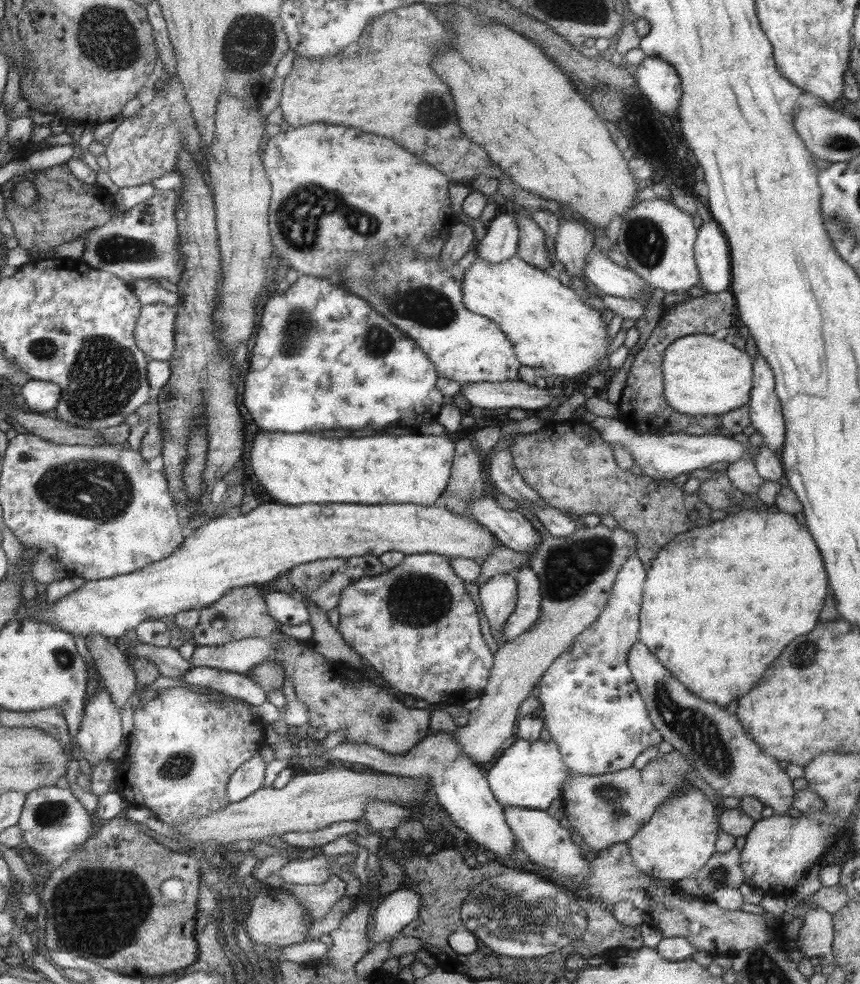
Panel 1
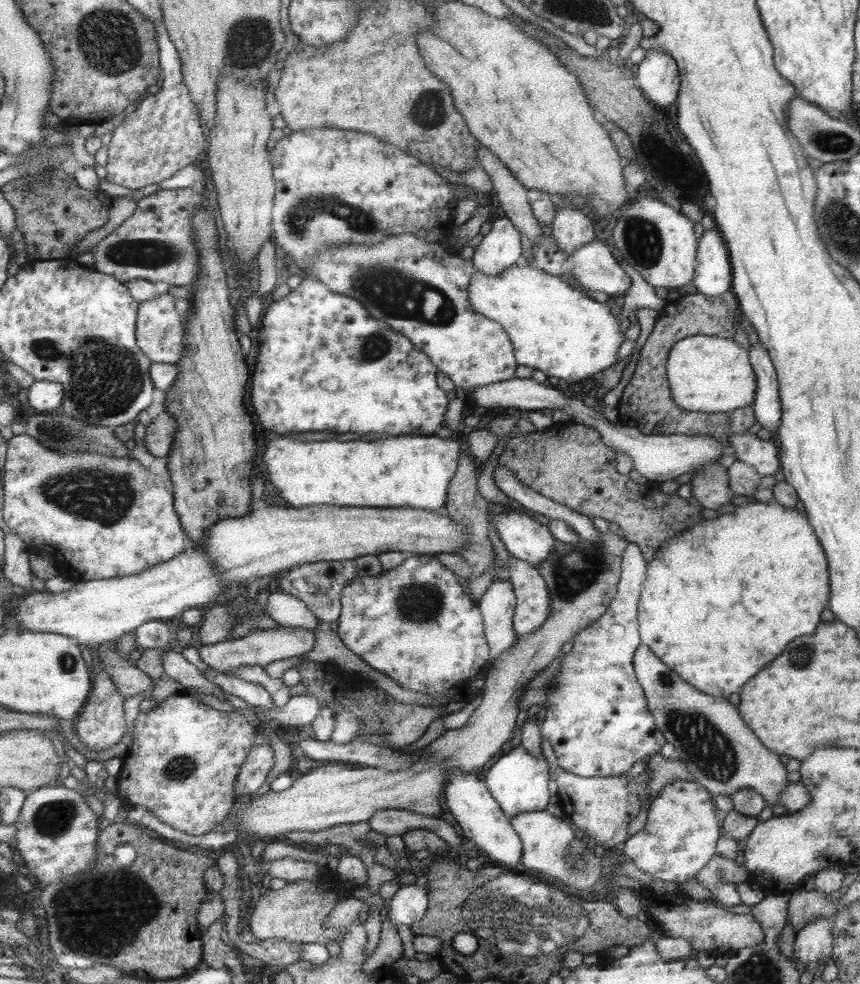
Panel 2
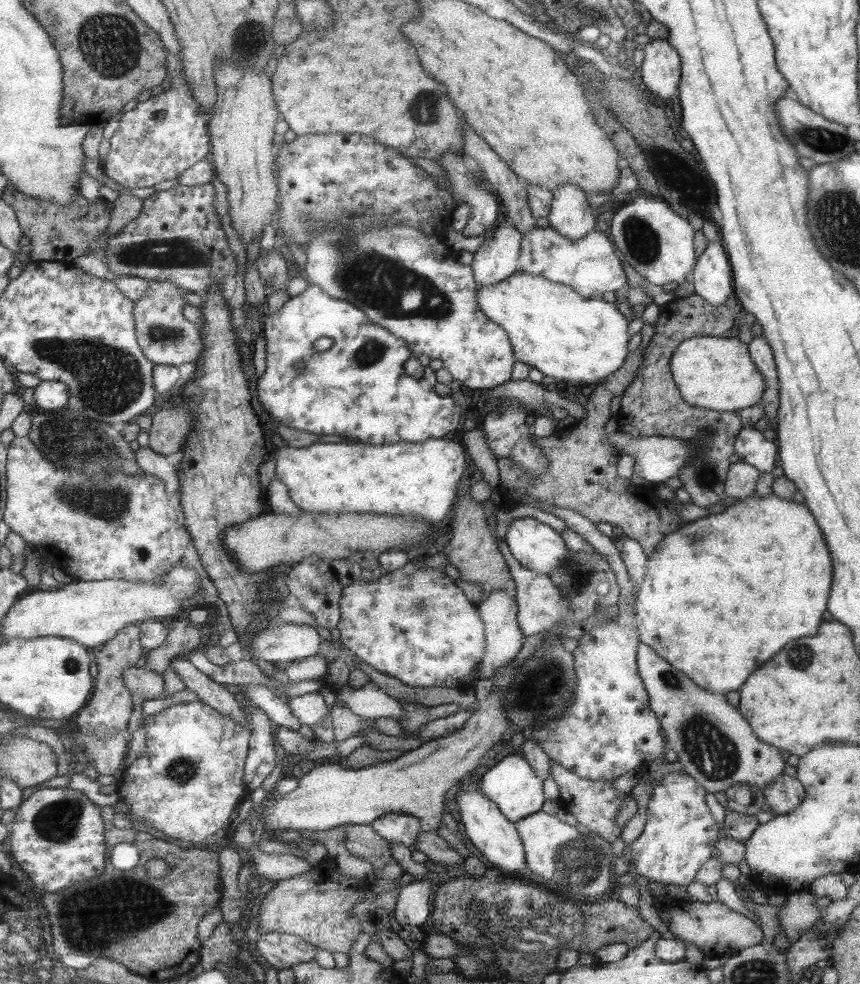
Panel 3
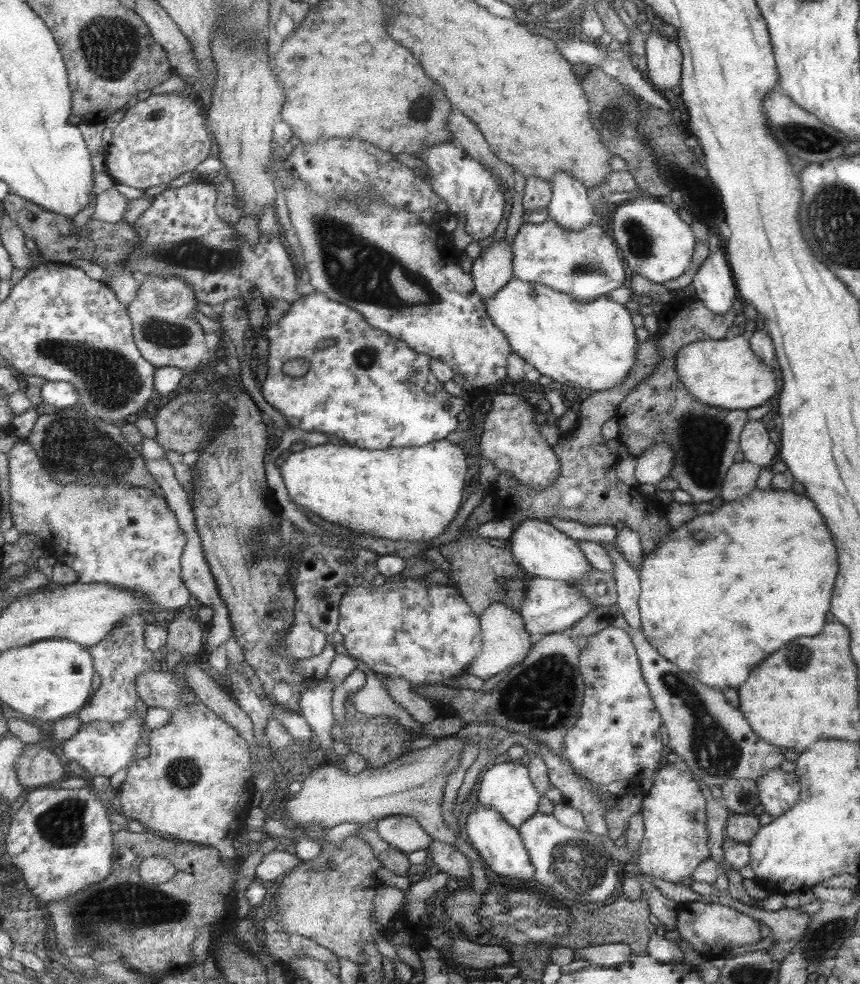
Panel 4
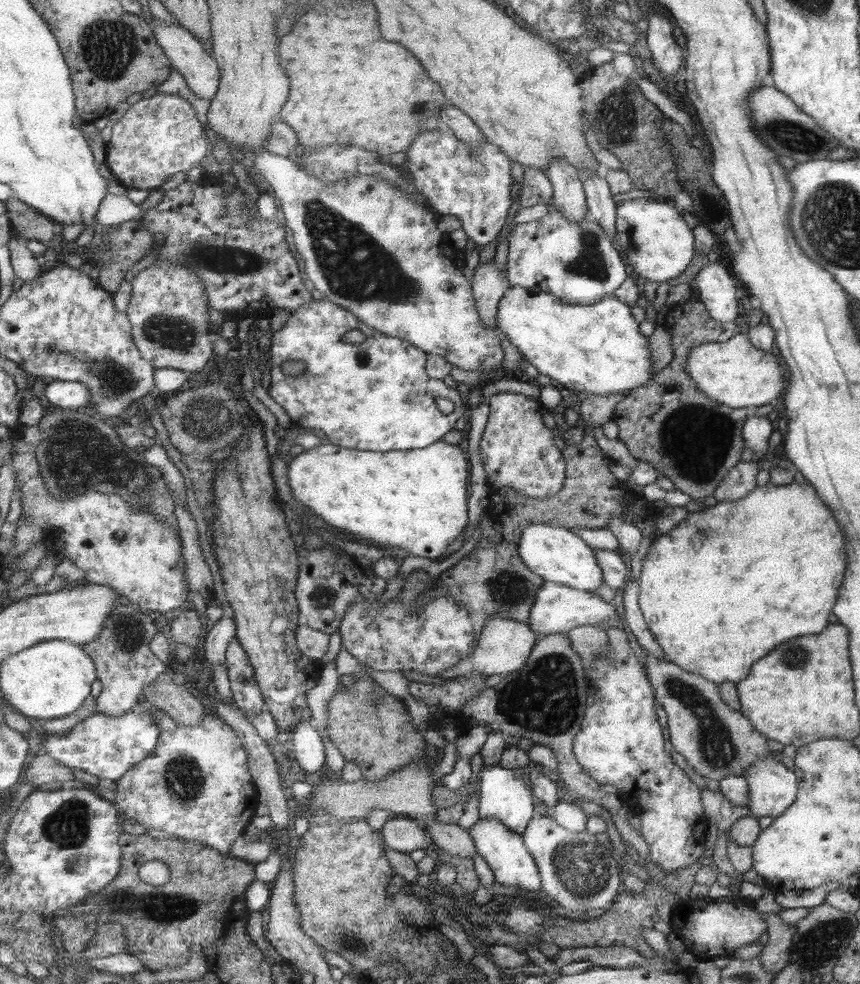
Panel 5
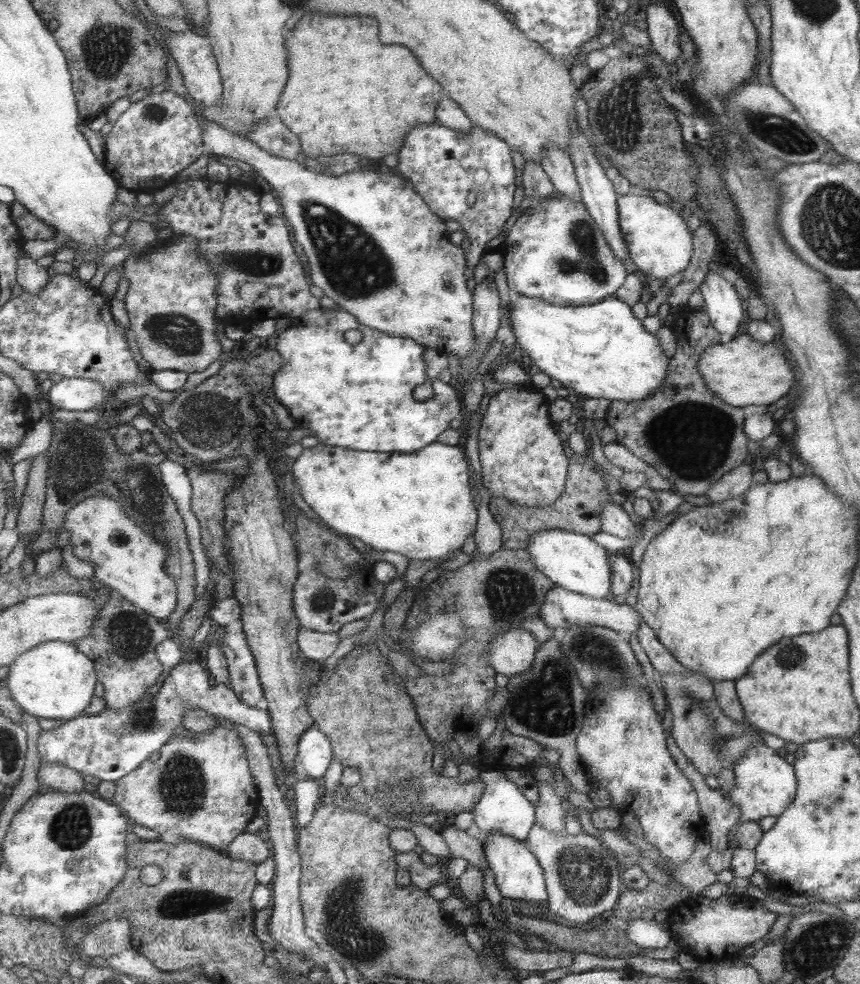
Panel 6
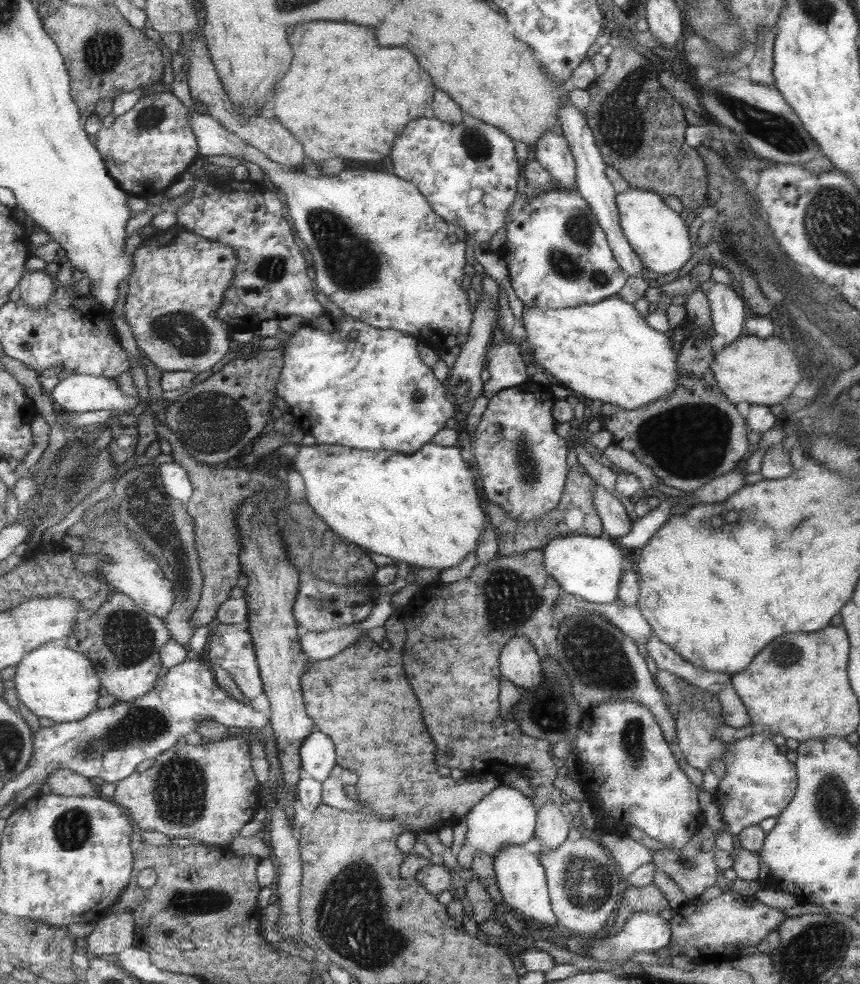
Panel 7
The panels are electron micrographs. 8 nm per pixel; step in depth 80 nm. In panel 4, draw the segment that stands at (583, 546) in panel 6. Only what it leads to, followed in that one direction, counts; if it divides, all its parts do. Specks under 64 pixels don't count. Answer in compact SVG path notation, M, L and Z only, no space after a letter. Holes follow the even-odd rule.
M527 519L520 522L508 538L508 547L510 554L518 566L525 570L529 575L535 575L539 578L548 578L554 581L576 581L586 577L589 568L591 568L585 554L577 541L565 535L557 527L551 526L551 523L537 519Z

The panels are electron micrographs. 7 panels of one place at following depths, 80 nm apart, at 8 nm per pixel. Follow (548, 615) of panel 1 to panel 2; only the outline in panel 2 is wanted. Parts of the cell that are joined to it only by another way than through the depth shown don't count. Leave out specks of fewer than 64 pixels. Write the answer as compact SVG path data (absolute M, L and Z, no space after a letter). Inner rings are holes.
M611 532L601 533L602 536L598 541L591 542L590 540L582 539L578 537L576 543L565 544L564 542L559 542L555 540L554 542L554 550L547 556L546 560L541 562L539 566L535 566L541 573L543 582L547 587L547 591L549 591L550 597L550 614L547 616L545 622L541 626L538 626L537 629L534 630L533 633L526 634L522 639L518 638L514 640L514 643L506 650L501 651L501 654L498 654L493 661L490 661L489 670L487 671L487 679L486 679L486 688L483 692L483 702L477 710L471 715L469 722L466 724L464 728L459 728L457 730L448 730L442 736L437 738L437 740L431 742L426 747L426 750L422 752L422 756L418 758L417 763L414 762L413 766L410 768L406 768L405 770L401 771L386 771L382 768L373 768L373 767L366 767L362 769L349 769L343 766L342 763L335 764L314 764L312 770L310 770L307 774L301 775L298 779L294 780L294 785L291 786L290 789L275 792L272 790L267 791L262 795L254 795L252 796L252 801L247 804L243 810L239 810L238 812L229 813L224 820L224 825L229 826L236 826L236 830L238 833L243 834L243 836L258 836L258 838L267 838L267 836L275 839L276 836L281 836L281 834L285 836L289 836L290 834L296 834L299 832L319 832L324 831L330 828L333 828L337 825L346 825L346 824L355 824L355 823L362 823L362 822L369 822L371 817L374 816L375 813L378 813L379 810L411 810L411 812L417 812L419 814L426 814L432 817L439 817L439 813L441 813L441 803L439 799L443 799L445 794L446 782L448 778L452 775L452 772L455 769L459 769L460 771L469 773L471 770L475 770L475 768L481 768L481 766L485 766L487 764L487 760L499 750L499 746L503 744L503 742L507 742L509 740L509 736L511 736L511 732L513 732L513 726L515 726L515 718L517 718L517 700L519 700L519 695L522 693L522 688L531 681L534 677L539 675L539 672L543 671L546 667L549 667L551 663L554 661L556 657L559 656L561 653L561 646L563 644L567 644L571 638L573 638L580 630L586 629L594 620L597 620L601 614L605 612L607 605L610 604L610 600L614 597L614 594L617 592L617 584L621 574L621 564L622 564L622 554L623 551L626 550L629 543L627 539L624 539L620 534L614 534Z

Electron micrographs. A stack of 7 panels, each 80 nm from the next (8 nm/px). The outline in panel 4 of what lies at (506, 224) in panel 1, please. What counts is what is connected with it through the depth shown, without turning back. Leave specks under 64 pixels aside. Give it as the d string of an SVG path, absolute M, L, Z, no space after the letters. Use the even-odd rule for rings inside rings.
M505 237L493 240L472 265L476 289L484 302L512 278L511 245Z

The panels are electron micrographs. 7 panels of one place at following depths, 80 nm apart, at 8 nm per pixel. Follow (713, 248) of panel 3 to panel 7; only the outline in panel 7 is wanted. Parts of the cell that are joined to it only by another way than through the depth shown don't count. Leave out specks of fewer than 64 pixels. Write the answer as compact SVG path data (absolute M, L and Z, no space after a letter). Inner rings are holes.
M711 278L698 286L707 297L715 335L725 338L725 345L735 341L743 330L745 304L727 284L715 284Z

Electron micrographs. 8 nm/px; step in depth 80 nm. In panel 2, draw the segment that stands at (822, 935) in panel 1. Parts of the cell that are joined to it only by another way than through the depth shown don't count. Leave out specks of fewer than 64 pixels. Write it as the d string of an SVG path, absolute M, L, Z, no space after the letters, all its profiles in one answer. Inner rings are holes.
M823 917L814 918L804 924L795 932L793 959L806 965L818 959L829 961L833 943L830 927L830 919Z

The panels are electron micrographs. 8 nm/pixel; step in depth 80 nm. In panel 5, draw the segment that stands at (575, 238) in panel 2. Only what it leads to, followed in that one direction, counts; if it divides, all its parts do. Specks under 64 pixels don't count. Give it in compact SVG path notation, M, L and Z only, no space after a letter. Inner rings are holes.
M556 158L550 162L544 175L552 187L551 206L567 221L588 218L583 188L575 168Z

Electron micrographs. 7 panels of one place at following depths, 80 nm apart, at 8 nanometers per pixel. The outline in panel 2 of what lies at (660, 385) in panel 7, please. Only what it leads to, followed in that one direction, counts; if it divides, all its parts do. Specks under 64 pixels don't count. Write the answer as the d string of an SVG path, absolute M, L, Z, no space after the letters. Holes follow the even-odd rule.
M519 261L496 275L476 271L470 284L470 301L475 312L493 319L509 335L514 358L519 366L541 370L546 376L553 376L563 384L584 383L589 376L602 372L619 360L616 359L617 350L620 342L625 339L619 334L619 323L616 316L609 313L609 307L605 303L589 299L566 282L529 264Z

